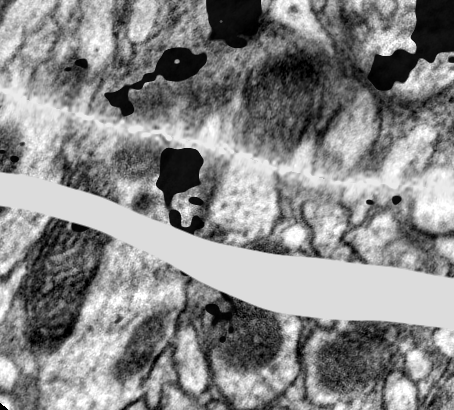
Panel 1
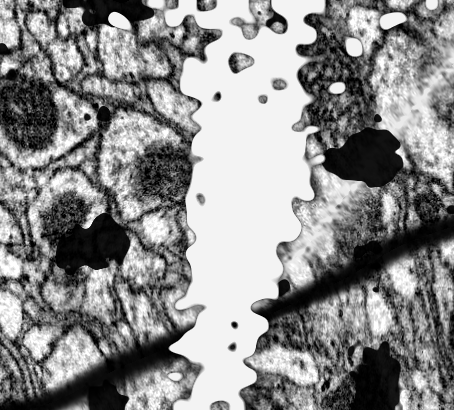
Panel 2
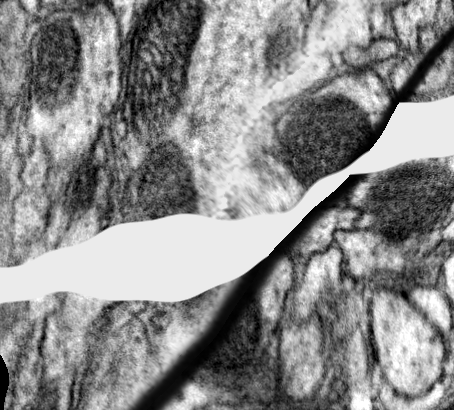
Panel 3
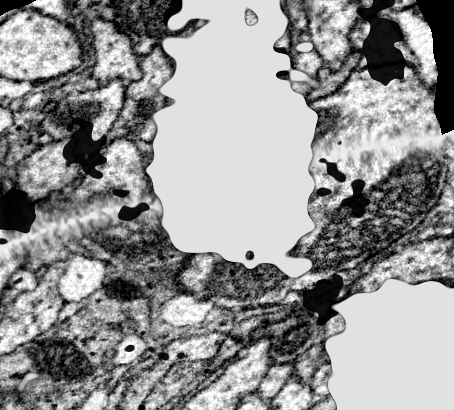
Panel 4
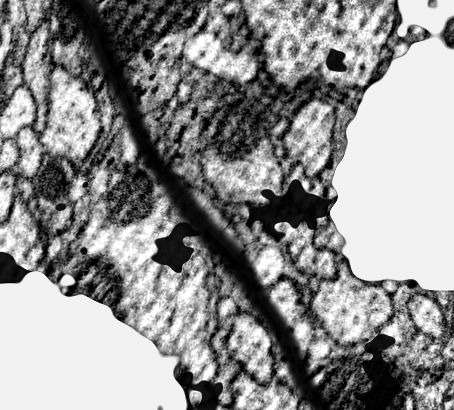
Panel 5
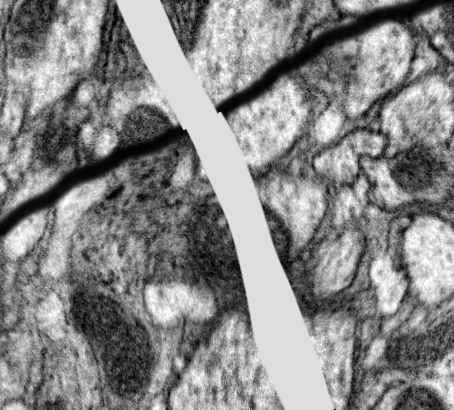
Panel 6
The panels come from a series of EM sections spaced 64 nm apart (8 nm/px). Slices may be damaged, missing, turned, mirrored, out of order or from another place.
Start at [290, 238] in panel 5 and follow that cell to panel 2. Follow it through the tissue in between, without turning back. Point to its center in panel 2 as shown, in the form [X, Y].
[140, 267]

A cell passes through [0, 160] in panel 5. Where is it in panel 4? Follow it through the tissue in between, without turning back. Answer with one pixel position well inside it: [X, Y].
[293, 400]

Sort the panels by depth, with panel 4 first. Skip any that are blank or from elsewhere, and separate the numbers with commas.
4, 3, 1, 2, 6, 5

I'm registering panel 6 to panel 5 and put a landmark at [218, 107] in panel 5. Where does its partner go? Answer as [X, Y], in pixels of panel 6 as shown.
[195, 247]

